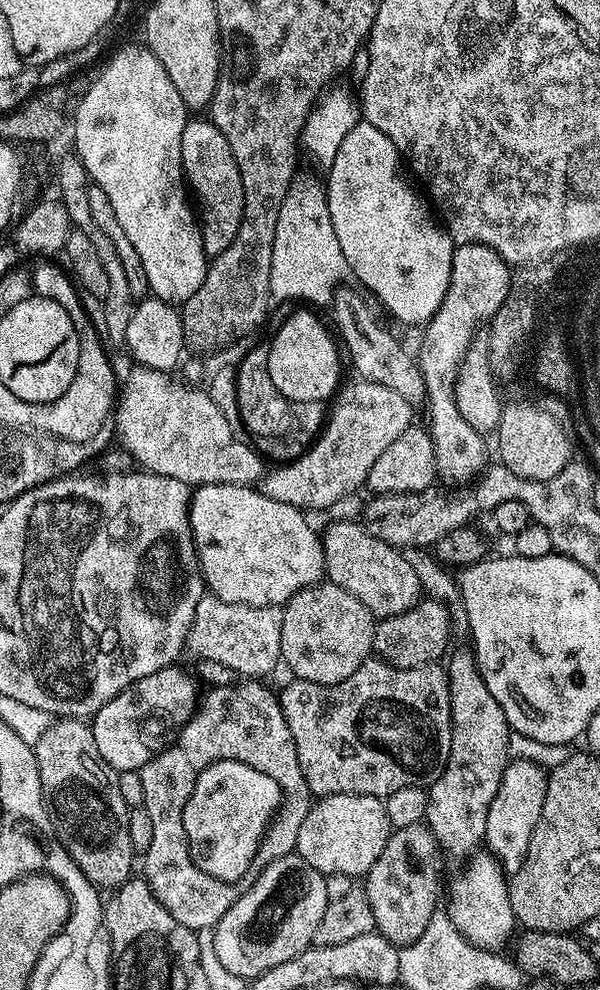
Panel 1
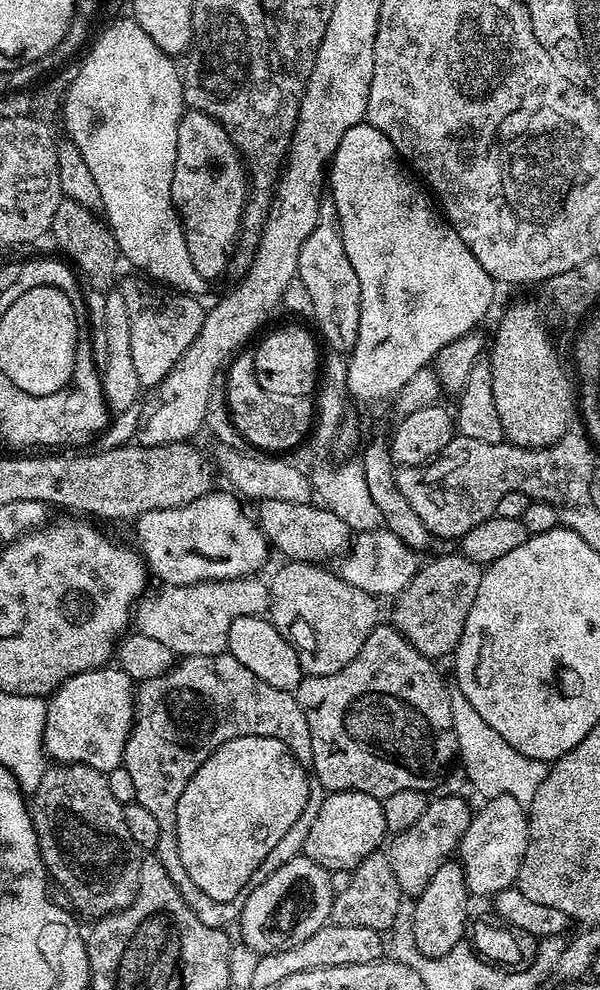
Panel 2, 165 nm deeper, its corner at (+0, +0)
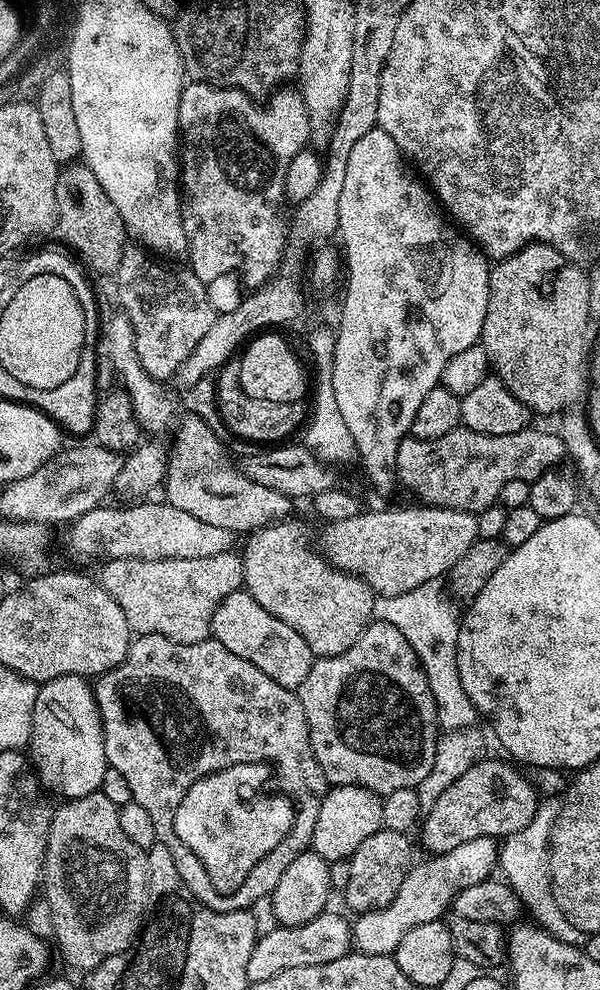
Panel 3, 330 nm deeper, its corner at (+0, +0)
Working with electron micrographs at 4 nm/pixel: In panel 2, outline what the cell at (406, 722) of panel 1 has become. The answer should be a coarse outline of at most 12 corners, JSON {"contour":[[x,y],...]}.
{"contour":[[378,626],[294,693],[325,793],[431,793],[449,685]]}

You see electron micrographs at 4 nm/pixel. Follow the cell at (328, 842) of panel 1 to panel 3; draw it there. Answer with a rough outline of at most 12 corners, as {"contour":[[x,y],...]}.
{"contour":[[329,787],[311,851],[347,860],[382,827],[382,799]]}

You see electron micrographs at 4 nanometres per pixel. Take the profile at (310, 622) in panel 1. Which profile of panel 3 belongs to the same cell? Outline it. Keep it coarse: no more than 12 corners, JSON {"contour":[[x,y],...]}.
{"contour":[[303,522],[257,528],[243,587],[337,656],[372,623],[360,577],[308,548]]}

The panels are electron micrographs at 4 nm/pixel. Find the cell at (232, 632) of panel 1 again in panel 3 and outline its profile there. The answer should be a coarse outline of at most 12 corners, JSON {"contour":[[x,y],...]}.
{"contour":[[235,551],[105,560],[133,633],[209,639],[241,591]]}

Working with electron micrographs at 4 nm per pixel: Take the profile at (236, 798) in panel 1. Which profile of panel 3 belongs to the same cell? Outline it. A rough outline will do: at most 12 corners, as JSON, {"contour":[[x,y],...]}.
{"contour":[[271,767],[216,769],[175,833],[219,893],[237,892],[293,825]]}

